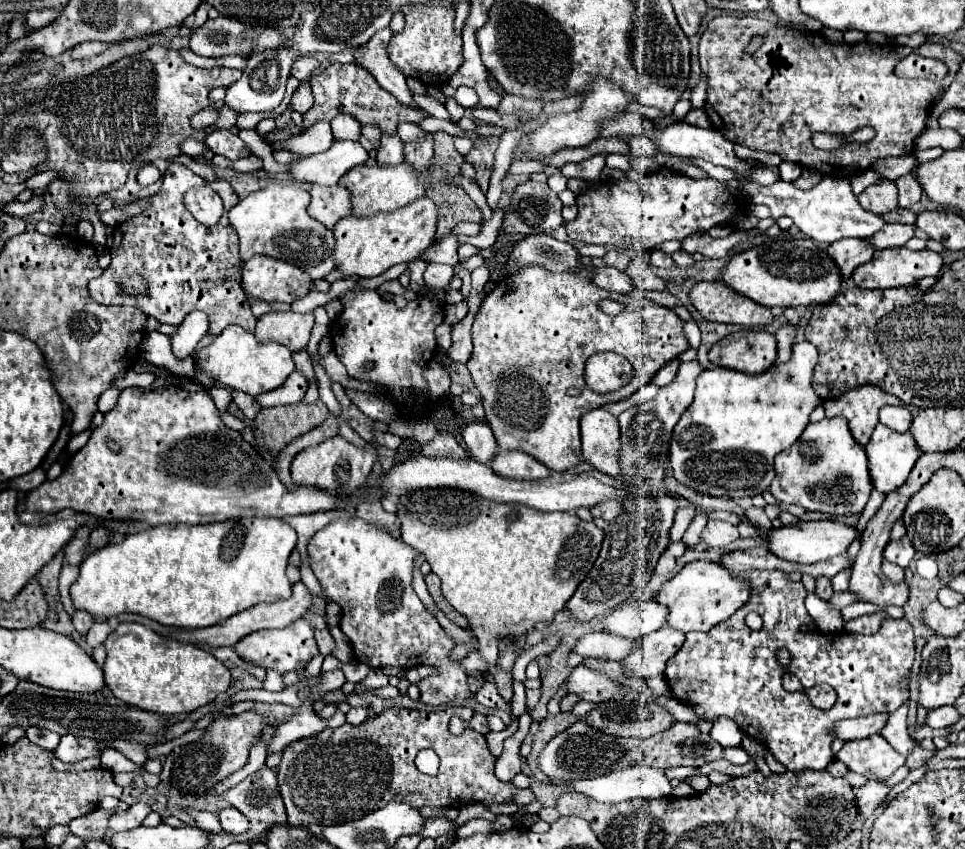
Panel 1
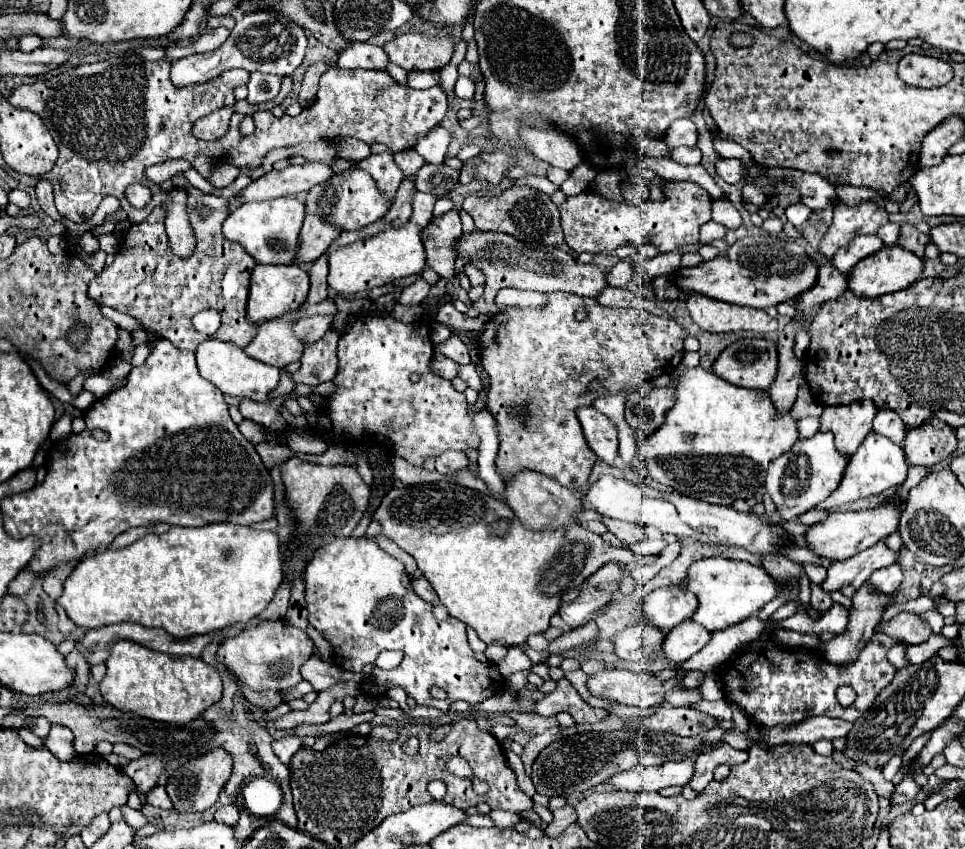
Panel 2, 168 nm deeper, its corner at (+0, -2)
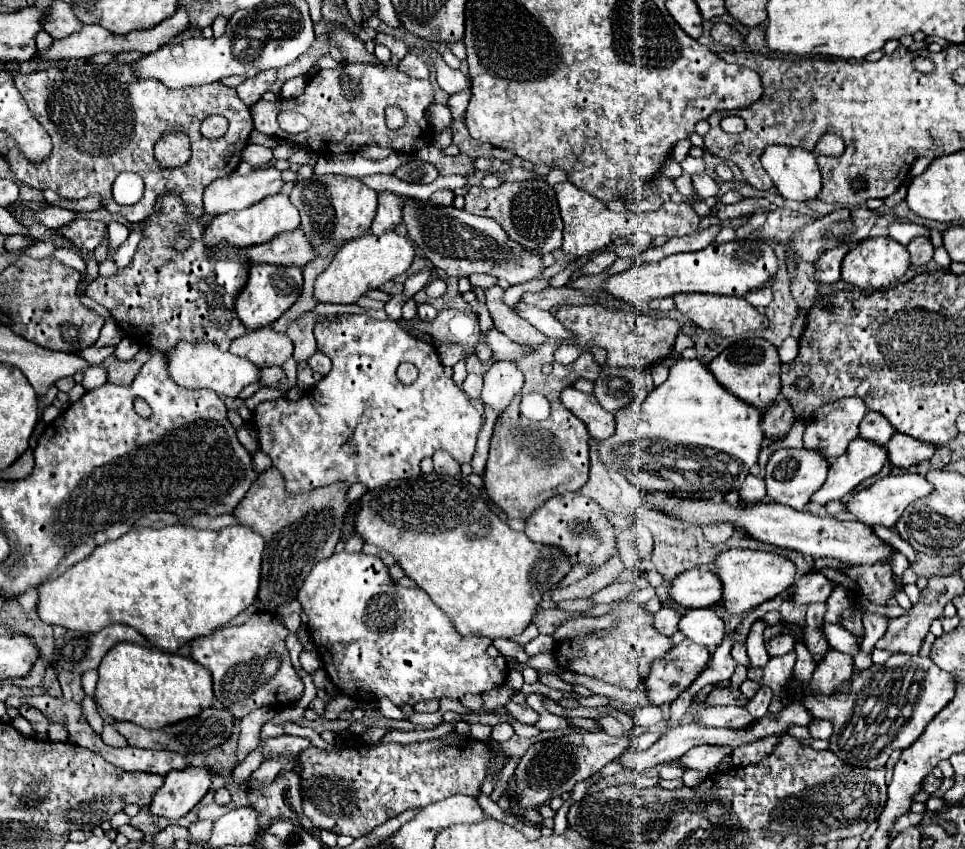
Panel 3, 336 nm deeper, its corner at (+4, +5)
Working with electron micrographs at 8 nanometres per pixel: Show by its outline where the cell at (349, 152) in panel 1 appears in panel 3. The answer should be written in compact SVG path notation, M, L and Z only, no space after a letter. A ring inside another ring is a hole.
M274 166L252 170L248 176L232 172L230 176L214 180L214 184L206 188L204 212L210 216L218 216L228 210L242 210L266 196L278 194L282 186L282 172Z

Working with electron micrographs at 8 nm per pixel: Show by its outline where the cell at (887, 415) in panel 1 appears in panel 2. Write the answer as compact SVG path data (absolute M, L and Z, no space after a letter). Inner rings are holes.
M878 411L878 415L874 417L872 431L880 433L880 435L884 435L888 439L892 439L898 445L902 445L904 435L906 435L906 427L904 427L900 415L894 413L894 411Z

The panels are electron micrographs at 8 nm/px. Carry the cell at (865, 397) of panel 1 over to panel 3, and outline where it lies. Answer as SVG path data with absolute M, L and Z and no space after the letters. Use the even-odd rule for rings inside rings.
M842 398L832 404L824 404L822 408L812 412L812 420L806 424L804 448L820 448L828 460L836 460L838 456L842 456L842 452L846 452L850 440L858 436L860 422L866 414L868 414L868 408L864 400L858 400L858 398Z

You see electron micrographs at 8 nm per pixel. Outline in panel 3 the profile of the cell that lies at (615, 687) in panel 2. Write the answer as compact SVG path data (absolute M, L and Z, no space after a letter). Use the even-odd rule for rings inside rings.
M690 640L674 646L664 658L654 660L648 676L642 682L650 704L660 706L664 702L676 700L706 668L708 660L710 650Z

